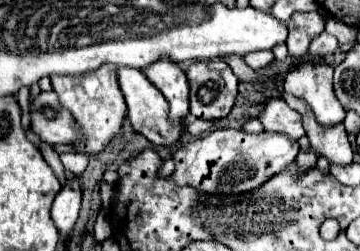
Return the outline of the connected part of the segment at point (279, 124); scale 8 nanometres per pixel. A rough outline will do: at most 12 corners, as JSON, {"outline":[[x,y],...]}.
{"outline":[[280,97],[266,101],[260,123],[266,131],[298,141],[300,113]]}

